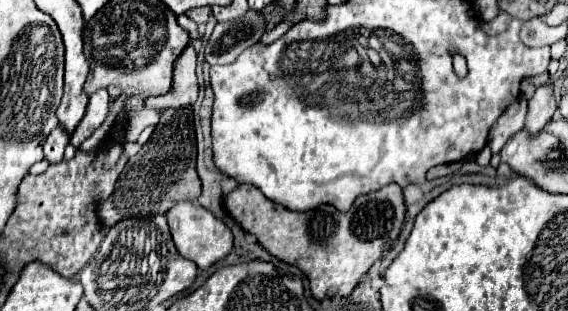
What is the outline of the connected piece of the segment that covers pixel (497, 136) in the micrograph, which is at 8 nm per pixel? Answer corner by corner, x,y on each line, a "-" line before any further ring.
515,101
507,107
507,111
503,111
503,115
495,121
495,127
491,127
489,133
489,147
493,153
499,153
505,141
523,127
525,113
527,113
527,101

